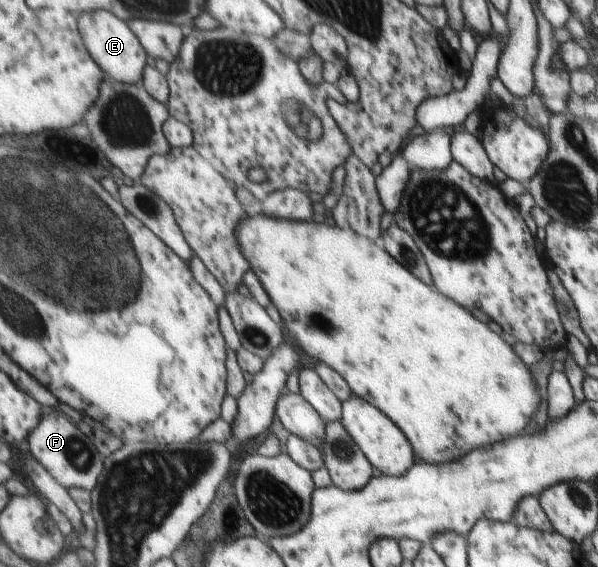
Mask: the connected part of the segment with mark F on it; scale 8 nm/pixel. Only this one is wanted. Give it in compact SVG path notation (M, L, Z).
M58 407L49 408L42 415L41 421L27 440L32 454L68 489L75 486L92 491L98 485L105 469L104 455L78 424L67 419L67 415L63 415Z

